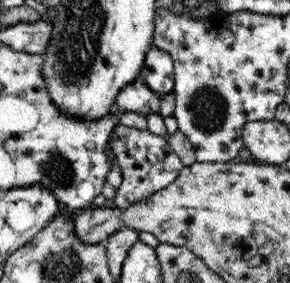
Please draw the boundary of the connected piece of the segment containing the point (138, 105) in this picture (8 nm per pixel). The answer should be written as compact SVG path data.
M139 78L117 92L114 106L120 112L128 110L143 116L152 112L160 114L160 98Z

